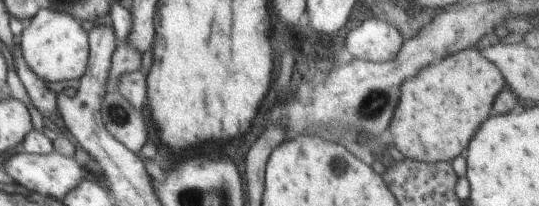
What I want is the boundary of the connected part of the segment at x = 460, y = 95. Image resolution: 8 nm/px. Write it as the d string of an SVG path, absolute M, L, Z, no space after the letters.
M475 48L458 51L422 67L416 77L402 81L398 106L394 111L389 125L392 144L396 147L401 157L408 157L418 162L434 163L450 162L464 154L470 139L474 137L476 129L488 119L490 109L501 91L507 87L502 73Z

